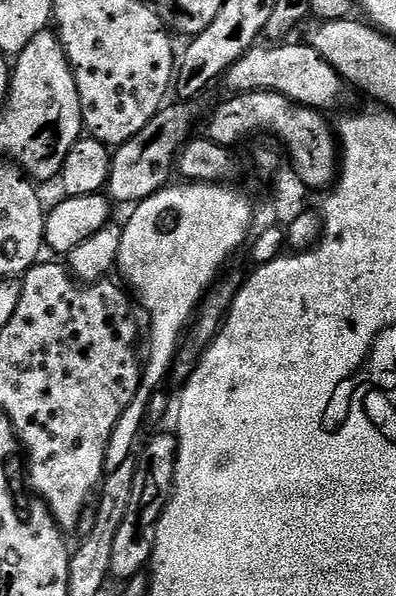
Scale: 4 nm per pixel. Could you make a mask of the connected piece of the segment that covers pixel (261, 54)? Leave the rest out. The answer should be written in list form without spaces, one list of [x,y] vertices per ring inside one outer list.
[[[272,42],[263,48],[252,48],[234,66],[230,66],[226,73],[226,81],[233,89],[233,93],[242,92],[277,92],[290,98],[295,104],[303,108],[314,108],[325,114],[331,113],[331,108],[340,104],[344,96],[346,81],[343,76],[318,54],[307,42]]]

